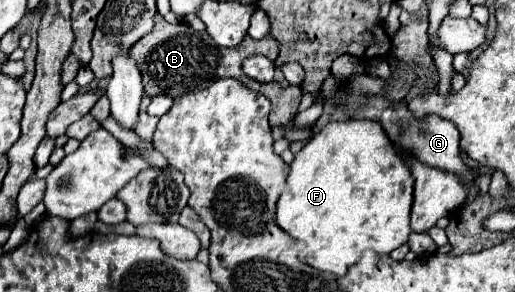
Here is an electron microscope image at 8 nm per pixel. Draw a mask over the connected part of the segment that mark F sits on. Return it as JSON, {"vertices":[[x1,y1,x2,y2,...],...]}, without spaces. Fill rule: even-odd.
{"vertices":[[374,120,328,122,294,156,294,162,290,164,288,186,278,200,276,220,282,230,306,244,298,254,302,262,324,272,334,272,336,276,344,276,346,268,352,266,366,250,390,254,408,242,412,202,414,176,410,176,408,162,384,132,382,124]]}

